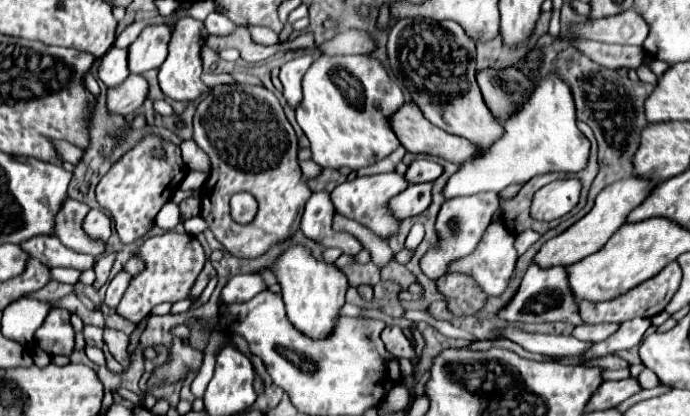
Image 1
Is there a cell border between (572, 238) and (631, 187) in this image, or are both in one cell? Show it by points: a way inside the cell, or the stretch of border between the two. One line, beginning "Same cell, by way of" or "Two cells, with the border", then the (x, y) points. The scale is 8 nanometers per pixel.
Same cell, by way of (596, 217)

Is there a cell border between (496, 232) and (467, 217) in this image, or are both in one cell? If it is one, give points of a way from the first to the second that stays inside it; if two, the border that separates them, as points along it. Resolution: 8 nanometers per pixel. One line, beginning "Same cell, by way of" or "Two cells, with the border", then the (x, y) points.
Two cells, with the border (446, 274), (448, 264), (452, 260), (470, 255), (476, 249), (481, 237), (492, 222)

